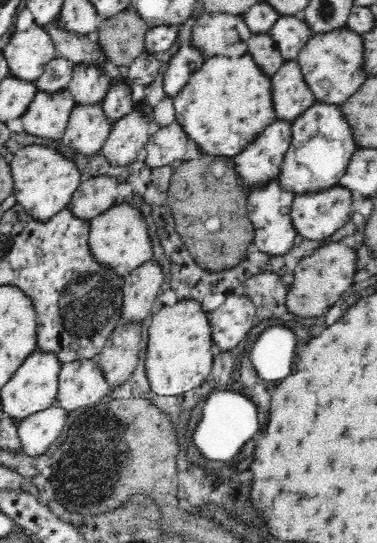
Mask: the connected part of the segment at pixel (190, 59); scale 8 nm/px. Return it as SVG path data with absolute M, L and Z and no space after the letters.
M182 46L178 54L173 56L164 72L164 91L168 98L175 98L176 94L188 84L190 76L200 68L204 58L192 46Z

